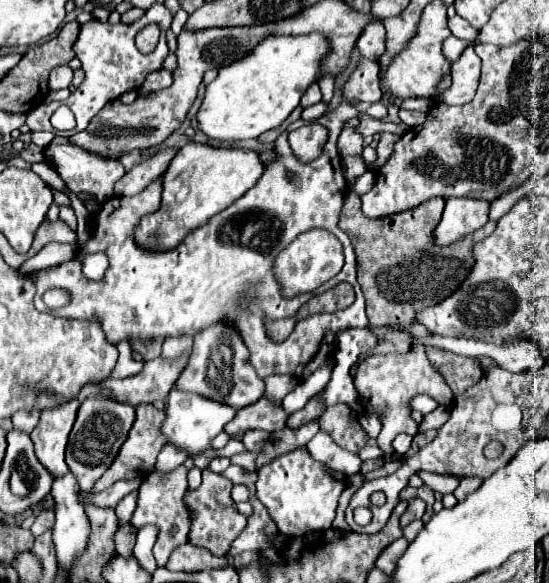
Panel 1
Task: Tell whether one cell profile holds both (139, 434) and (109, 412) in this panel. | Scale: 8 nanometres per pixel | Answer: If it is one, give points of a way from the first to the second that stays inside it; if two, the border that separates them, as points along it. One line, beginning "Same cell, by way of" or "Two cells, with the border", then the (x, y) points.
Two cells, with the border (89, 492), (95, 486), (96, 481), (110, 468), (122, 445), (126, 442), (130, 429), (136, 420), (136, 408)

